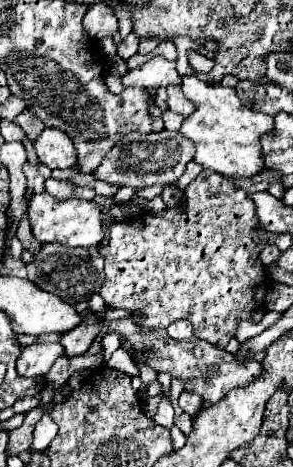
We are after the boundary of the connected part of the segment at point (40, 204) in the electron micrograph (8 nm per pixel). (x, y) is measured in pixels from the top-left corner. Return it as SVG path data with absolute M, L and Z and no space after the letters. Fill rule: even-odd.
M48 193L34 195L28 205L28 217L32 235L40 243L62 243L68 247L94 247L102 241L102 211L94 201L82 201L82 199L66 199L66 201L54 201Z

